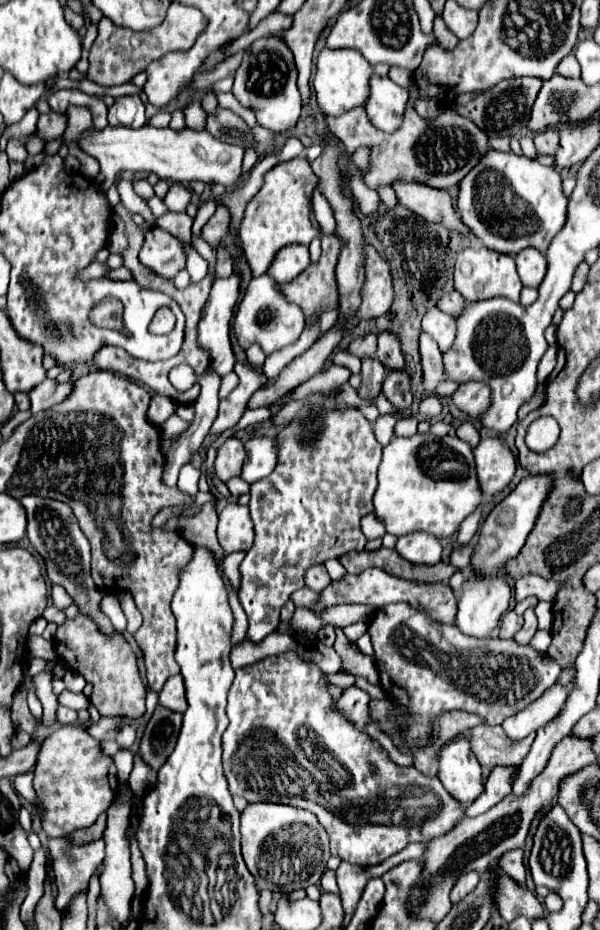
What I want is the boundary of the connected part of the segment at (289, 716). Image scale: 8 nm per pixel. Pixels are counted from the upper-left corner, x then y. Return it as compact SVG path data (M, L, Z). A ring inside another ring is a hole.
M295 652L269 656L269 658L263 658L263 660L255 662L255 664L251 664L251 666L245 666L245 668L237 670L235 678L231 682L227 700L229 700L227 716L229 716L231 724L223 734L223 768L225 768L225 776L227 776L227 782L229 782L231 794L233 796L243 796L247 802L275 802L275 804L289 804L289 806L311 810L321 820L321 824L325 824L325 828L329 828L331 854L343 858L349 864L377 866L383 860L387 860L391 854L397 854L399 850L403 850L411 842L429 842L429 840L433 840L437 836L447 834L465 816L465 806L459 800L455 800L443 788L439 778L429 778L429 776L421 774L413 766L391 764L387 752L377 742L369 740L369 736L363 736L363 732L353 728L353 724L347 724L347 720L333 708L333 700L325 690L325 680L321 676L321 670L317 666L313 666L313 664L303 662ZM427 788L429 788L429 806L423 800L423 796L427 794Z

